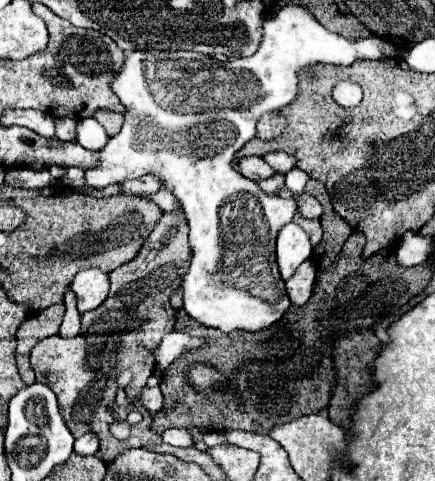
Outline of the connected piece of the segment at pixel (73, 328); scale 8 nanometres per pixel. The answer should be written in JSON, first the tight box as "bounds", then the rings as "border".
{"bounds":[60,288,80,338],"border":[[[70,288],[66,290],[64,304],[66,304],[66,314],[64,314],[64,322],[60,326],[60,336],[62,338],[74,338],[80,332],[80,312],[76,308],[76,296]]]}

